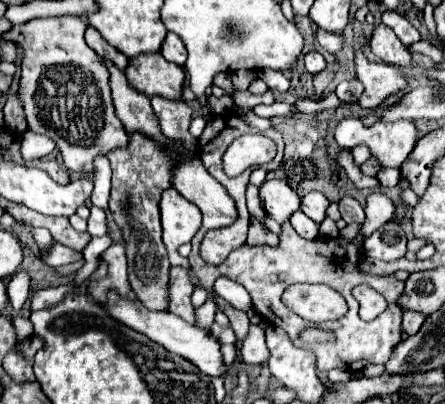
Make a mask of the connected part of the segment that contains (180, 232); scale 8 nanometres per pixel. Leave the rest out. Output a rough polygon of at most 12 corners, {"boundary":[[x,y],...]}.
{"boundary":[[174,188],[160,200],[164,245],[171,266],[188,268],[178,248],[192,240],[202,224],[200,210]]}

